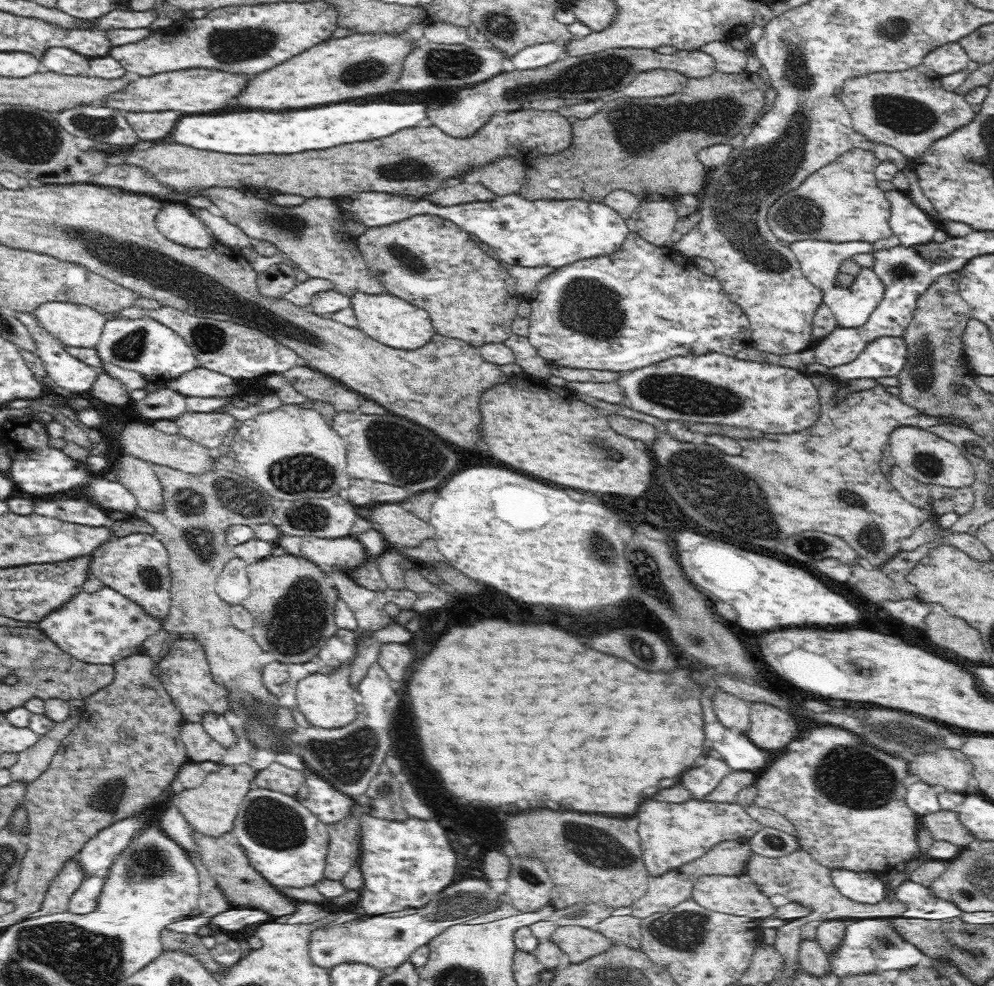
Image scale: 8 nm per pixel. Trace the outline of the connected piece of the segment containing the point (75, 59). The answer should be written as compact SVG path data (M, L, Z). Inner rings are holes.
M48 48L40 59L52 72L70 76L92 76L90 58L68 48Z

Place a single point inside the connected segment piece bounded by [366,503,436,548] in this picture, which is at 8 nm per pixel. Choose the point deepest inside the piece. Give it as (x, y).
(400, 527)

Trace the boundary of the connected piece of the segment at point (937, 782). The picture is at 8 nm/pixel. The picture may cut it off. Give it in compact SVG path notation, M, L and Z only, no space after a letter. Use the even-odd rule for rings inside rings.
M944 748L940 752L928 752L926 756L918 756L914 760L908 763L909 774L916 774L920 777L920 780L929 785L939 787L941 790L954 791L960 793L970 793L973 784L973 764L968 760L968 757L960 750L950 750L950 748Z

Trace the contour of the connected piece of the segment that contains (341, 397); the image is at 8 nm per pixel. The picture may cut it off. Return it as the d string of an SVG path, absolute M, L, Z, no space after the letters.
M296 365L282 373L287 384L292 385L298 393L306 395L309 401L322 401L334 406L336 412L357 412L364 397L346 387L340 381L308 366Z

